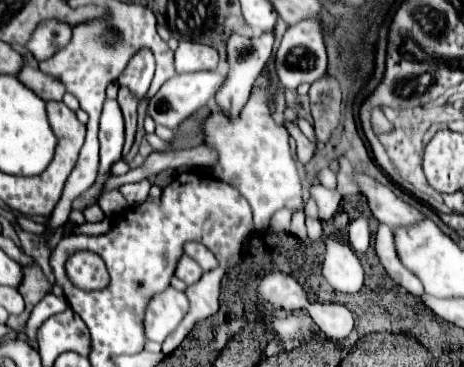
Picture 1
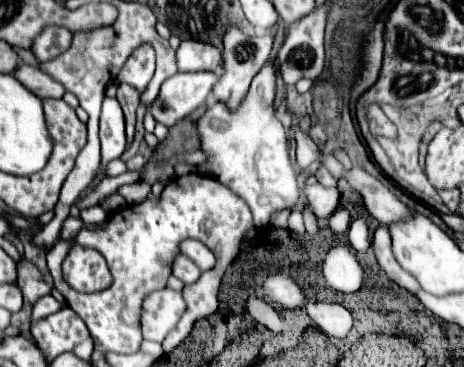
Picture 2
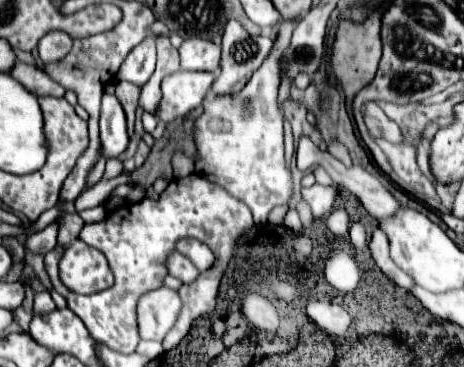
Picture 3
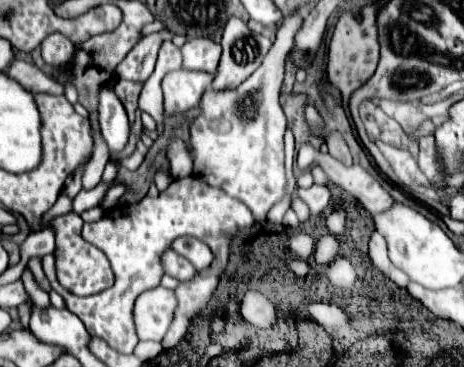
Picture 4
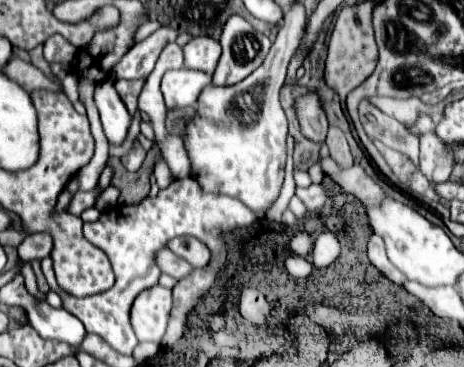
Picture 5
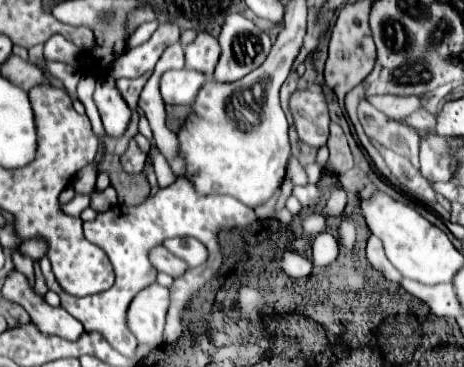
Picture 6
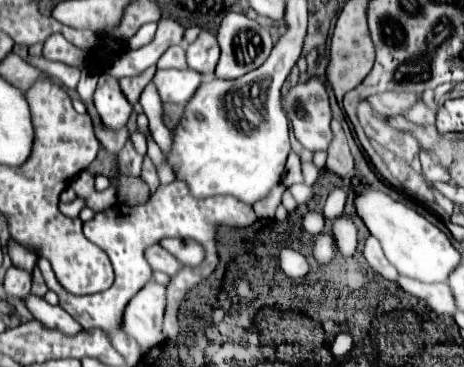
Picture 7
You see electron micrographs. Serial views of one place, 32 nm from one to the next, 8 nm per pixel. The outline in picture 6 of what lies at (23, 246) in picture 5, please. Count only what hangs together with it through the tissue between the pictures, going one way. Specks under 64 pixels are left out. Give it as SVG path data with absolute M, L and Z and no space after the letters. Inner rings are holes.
M34 240L23 242L19 245L20 252L24 252L24 254L32 256L33 260L40 260L40 258L44 256L44 248L46 248L46 244L44 244L44 242L34 242Z

